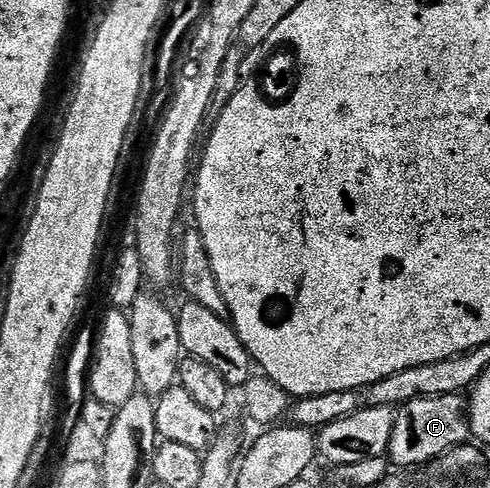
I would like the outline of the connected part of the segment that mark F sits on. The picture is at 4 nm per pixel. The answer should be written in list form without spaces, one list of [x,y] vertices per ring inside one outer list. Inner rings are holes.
[[[462,393],[414,398],[398,407],[387,454],[394,465],[396,462],[399,466],[423,466],[434,458],[442,459],[458,446],[468,445],[471,437],[469,402]]]

